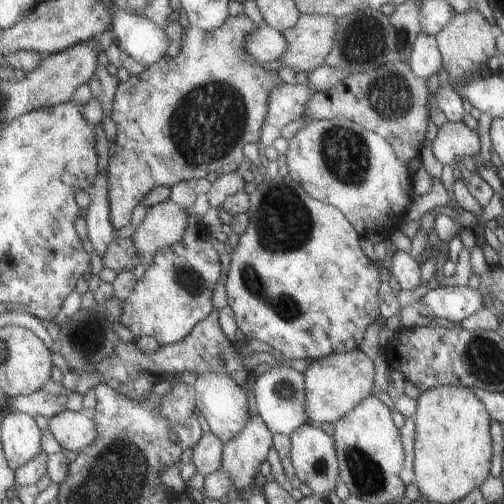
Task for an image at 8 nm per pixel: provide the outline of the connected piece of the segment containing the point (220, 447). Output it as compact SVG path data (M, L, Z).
M206 432L204 438L193 448L193 463L197 470L210 476L224 466L224 452L227 444L214 432Z

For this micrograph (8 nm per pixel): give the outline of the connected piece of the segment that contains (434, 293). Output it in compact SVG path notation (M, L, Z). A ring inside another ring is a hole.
M468 285L442 286L428 291L420 304L437 317L462 324L468 316L485 307L483 297L480 290Z

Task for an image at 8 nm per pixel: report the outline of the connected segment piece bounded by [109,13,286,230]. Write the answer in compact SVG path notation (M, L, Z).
M245 13L238 16L231 16L224 26L210 32L190 26L185 30L183 49L178 56L167 56L164 60L160 60L158 64L147 67L144 74L140 74L140 76L131 75L126 82L121 83L116 95L113 110L113 120L117 123L118 134L114 142L115 149L109 168L109 199L111 202L112 222L118 230L131 225L134 210L138 208L138 205L143 204L144 199L152 190L156 190L159 186L168 185L174 187L179 182L192 180L192 178L207 178L208 174L212 174L212 172L225 175L226 173L234 173L244 169L244 162L246 160L244 148L246 148L248 144L252 144L252 142L256 144L261 142L264 126L266 126L268 114L270 114L270 96L272 96L272 90L274 90L276 86L284 86L284 84L286 84L280 78L278 69L266 70L259 62L258 58L254 58L254 56L250 54L250 50L246 50L246 40L248 40L256 30L260 30L256 19Z

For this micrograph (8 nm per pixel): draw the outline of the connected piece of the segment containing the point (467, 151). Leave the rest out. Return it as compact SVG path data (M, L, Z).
M449 121L441 126L433 144L433 152L439 162L453 167L474 160L478 150L478 134L464 122Z

